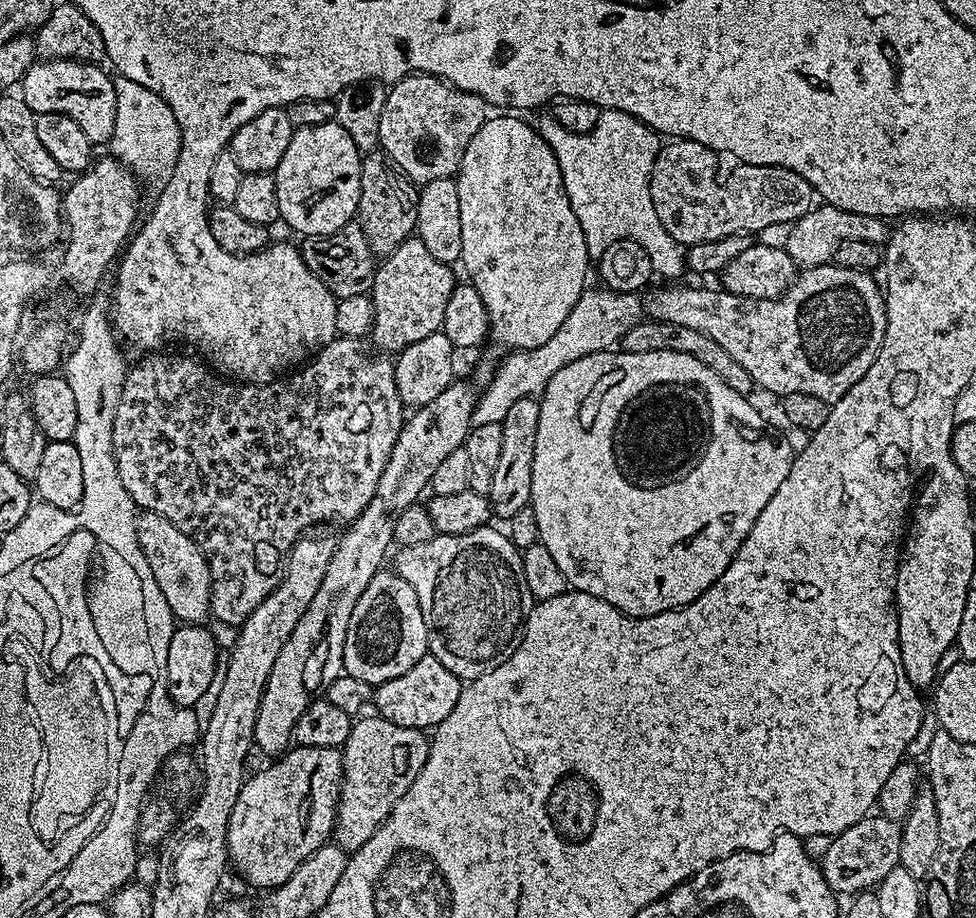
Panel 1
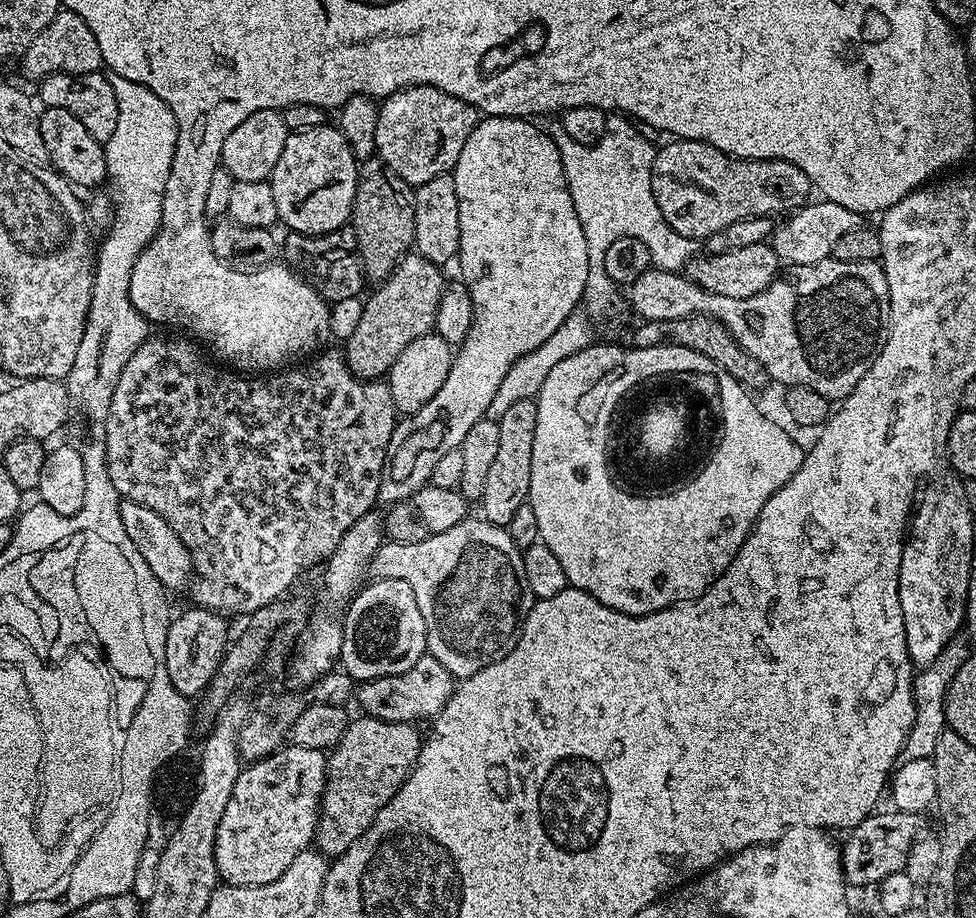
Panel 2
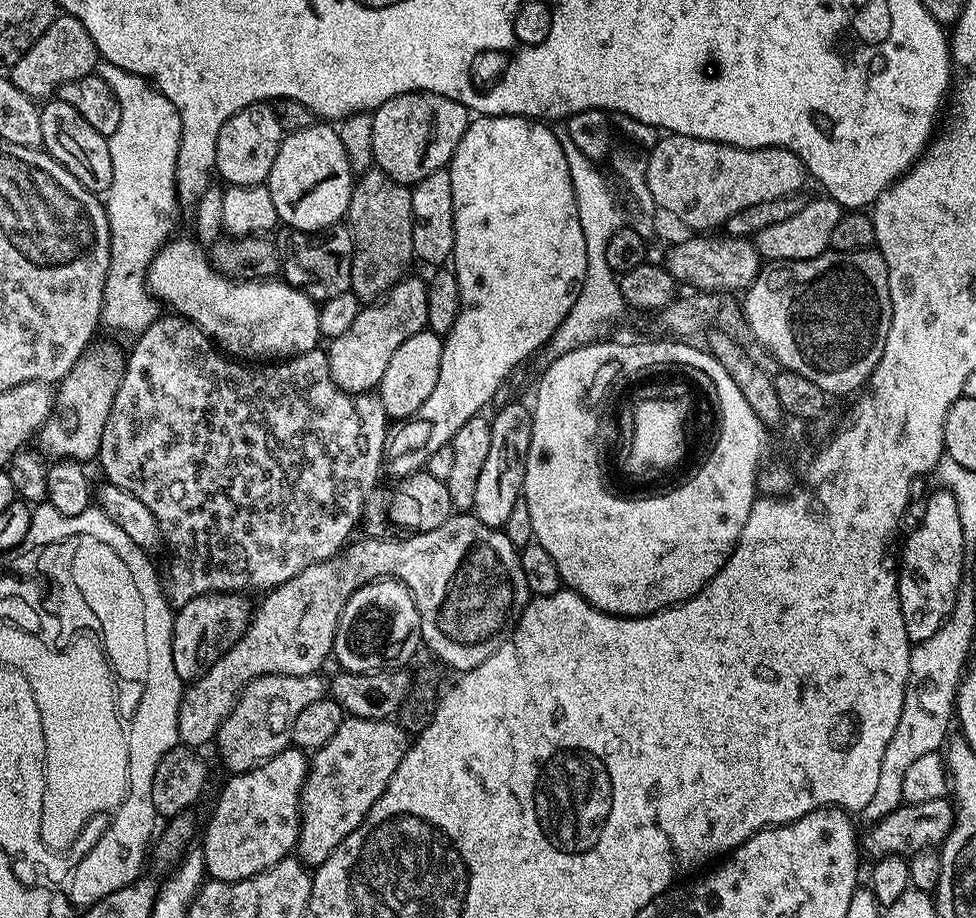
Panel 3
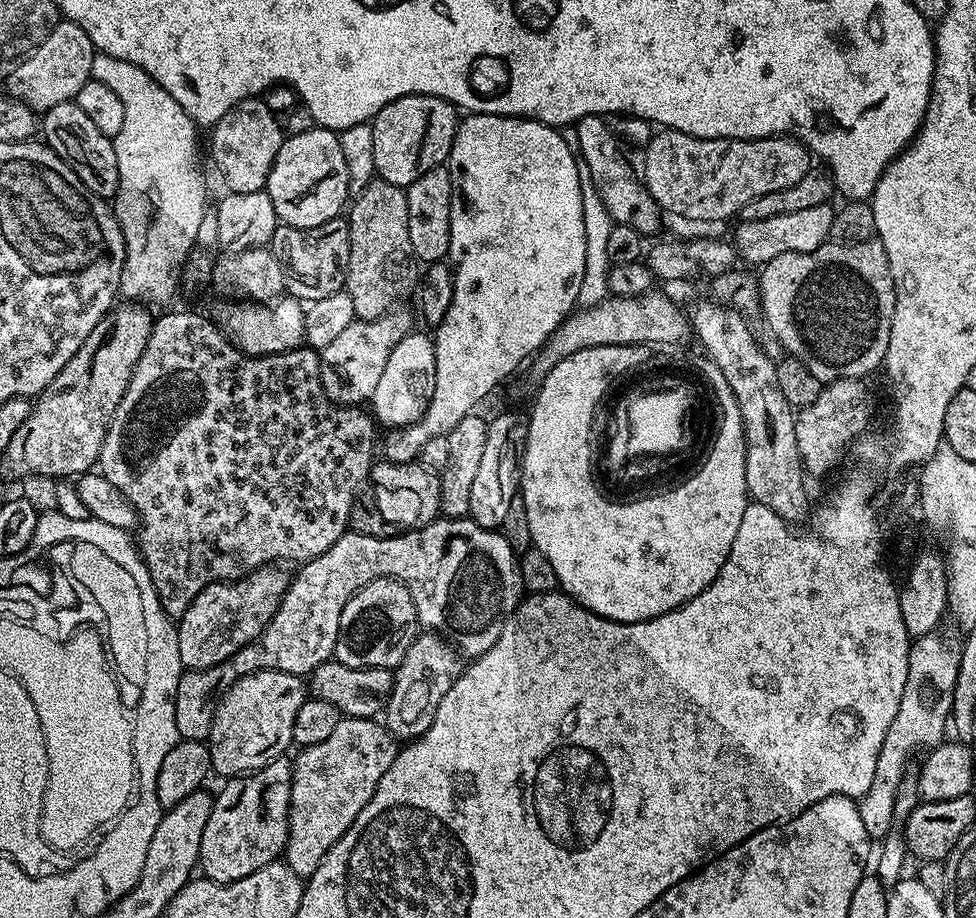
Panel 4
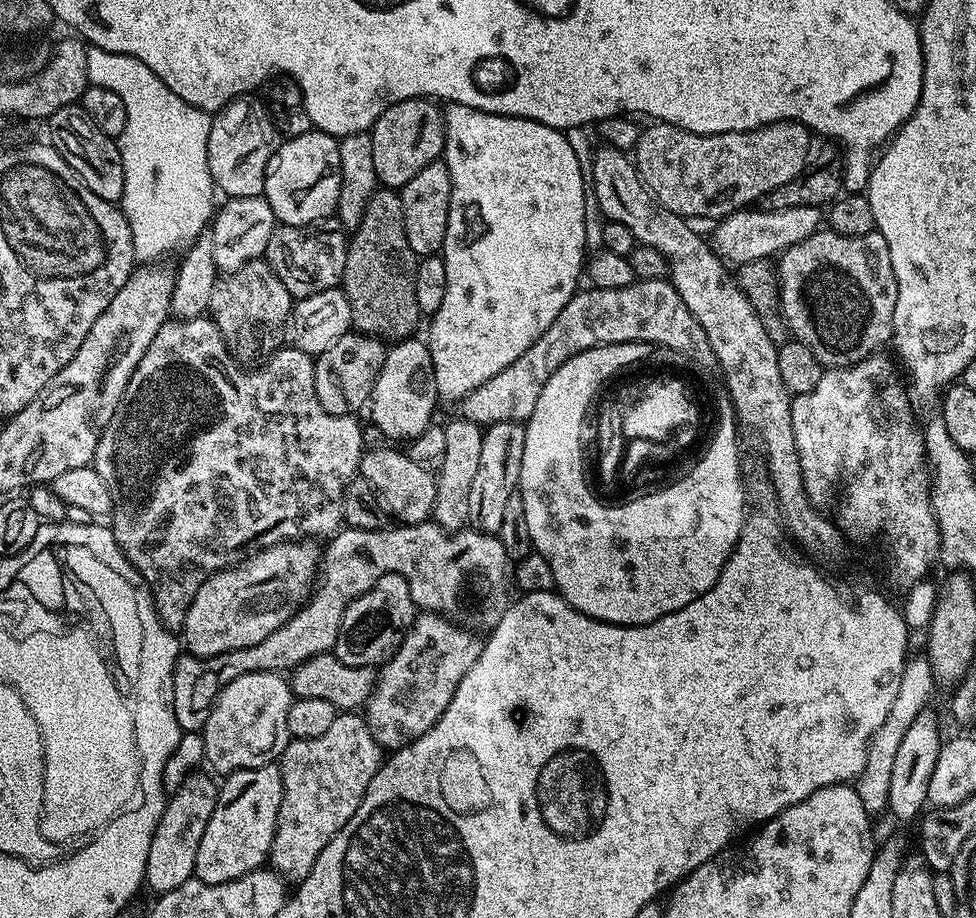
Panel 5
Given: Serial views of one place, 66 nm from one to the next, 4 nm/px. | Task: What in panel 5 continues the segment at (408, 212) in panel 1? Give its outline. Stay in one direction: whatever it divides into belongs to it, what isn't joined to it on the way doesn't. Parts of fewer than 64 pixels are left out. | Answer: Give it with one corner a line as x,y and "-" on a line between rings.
377,187
364,211
364,221
351,233
346,254
342,287
350,302
355,331
385,342
406,340
415,333
412,331
422,321
418,294
414,294
417,263
406,238
399,191

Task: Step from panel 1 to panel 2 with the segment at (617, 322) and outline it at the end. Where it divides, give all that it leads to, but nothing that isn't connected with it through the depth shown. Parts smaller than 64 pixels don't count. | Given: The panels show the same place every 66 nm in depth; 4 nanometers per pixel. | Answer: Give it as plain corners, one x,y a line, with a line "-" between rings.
579,308
571,312
566,320
554,330
553,334
542,344
536,347
528,354
524,354
522,358
511,364
510,370
507,371
506,377
498,386
498,391
494,394
490,406
487,407
486,418
490,420
500,420
502,414
506,414
508,407
514,406
516,402
522,400
533,399
539,392
542,382
546,380
546,375
550,374
550,370
554,368
562,360
568,358
572,354
576,354
578,350
586,348
595,339
596,331
593,326
593,320
589,318
588,313
584,309

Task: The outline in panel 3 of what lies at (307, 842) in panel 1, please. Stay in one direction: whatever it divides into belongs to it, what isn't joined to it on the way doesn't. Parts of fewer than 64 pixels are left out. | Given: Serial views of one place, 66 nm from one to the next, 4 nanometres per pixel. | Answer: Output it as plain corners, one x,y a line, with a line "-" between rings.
289,746
265,764
227,777
204,832
204,870
211,879
233,884
293,855
300,833
300,795
309,763
301,749

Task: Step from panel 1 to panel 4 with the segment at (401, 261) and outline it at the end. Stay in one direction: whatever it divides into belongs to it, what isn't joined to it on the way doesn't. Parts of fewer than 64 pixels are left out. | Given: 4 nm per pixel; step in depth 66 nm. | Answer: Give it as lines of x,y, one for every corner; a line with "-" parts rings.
400,306
382,318
353,320
330,346
320,352
320,373
322,384
329,400
341,406
364,406
369,403
378,382
382,378
390,354
402,338
414,331
412,312
408,306

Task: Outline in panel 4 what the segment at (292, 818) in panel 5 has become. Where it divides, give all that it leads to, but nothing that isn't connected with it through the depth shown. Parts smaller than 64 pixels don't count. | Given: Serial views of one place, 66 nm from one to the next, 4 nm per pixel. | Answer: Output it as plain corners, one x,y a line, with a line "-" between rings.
353,716
342,718
337,728
324,741
309,748
301,747
292,765
292,789
290,790
290,810
288,811
288,841
282,853
284,863
301,878
307,878
318,870
322,858
336,845
338,838
350,830
354,818
362,814
366,802
374,798
382,774
390,770
398,751
398,741
379,719
363,720

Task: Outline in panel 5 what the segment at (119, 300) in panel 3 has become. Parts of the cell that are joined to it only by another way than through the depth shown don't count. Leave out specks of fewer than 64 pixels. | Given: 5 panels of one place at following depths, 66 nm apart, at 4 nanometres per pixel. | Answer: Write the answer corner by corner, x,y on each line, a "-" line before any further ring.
89,47
86,54
86,70
89,85
118,94
126,106
126,126
124,133
118,138
124,166
122,211
132,230
136,259
140,262
163,261
160,260
163,256
176,251
179,253
187,249
189,244
193,244
213,219
214,209
218,204
218,189
212,183
208,165
208,139
212,116
180,98
170,86
166,86
166,82
162,82
162,78
158,78
158,74
150,66
146,66
146,62
130,54

